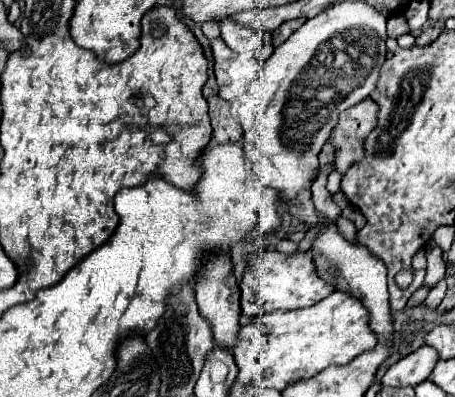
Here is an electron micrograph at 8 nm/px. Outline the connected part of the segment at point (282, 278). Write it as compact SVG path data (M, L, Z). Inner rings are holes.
M278 251L260 253L258 257L254 257L250 261L250 265L242 277L240 289L242 289L242 299L240 299L242 315L250 315L250 317L258 317L262 313L270 313L276 309L292 311L292 309L310 307L332 293L330 287L326 287L326 283L322 283L322 279L318 279L318 275L314 275L310 251L292 253L288 257Z

